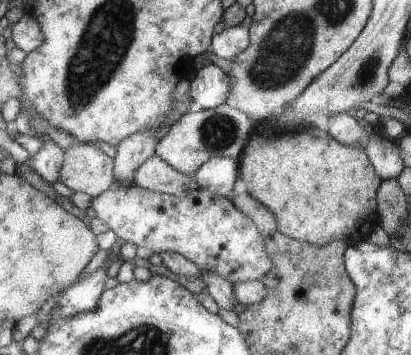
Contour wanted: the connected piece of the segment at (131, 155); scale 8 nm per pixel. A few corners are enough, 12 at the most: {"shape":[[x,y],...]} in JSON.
{"shape":[[158,129],[133,134],[116,148],[116,183],[135,184],[156,154]]}

